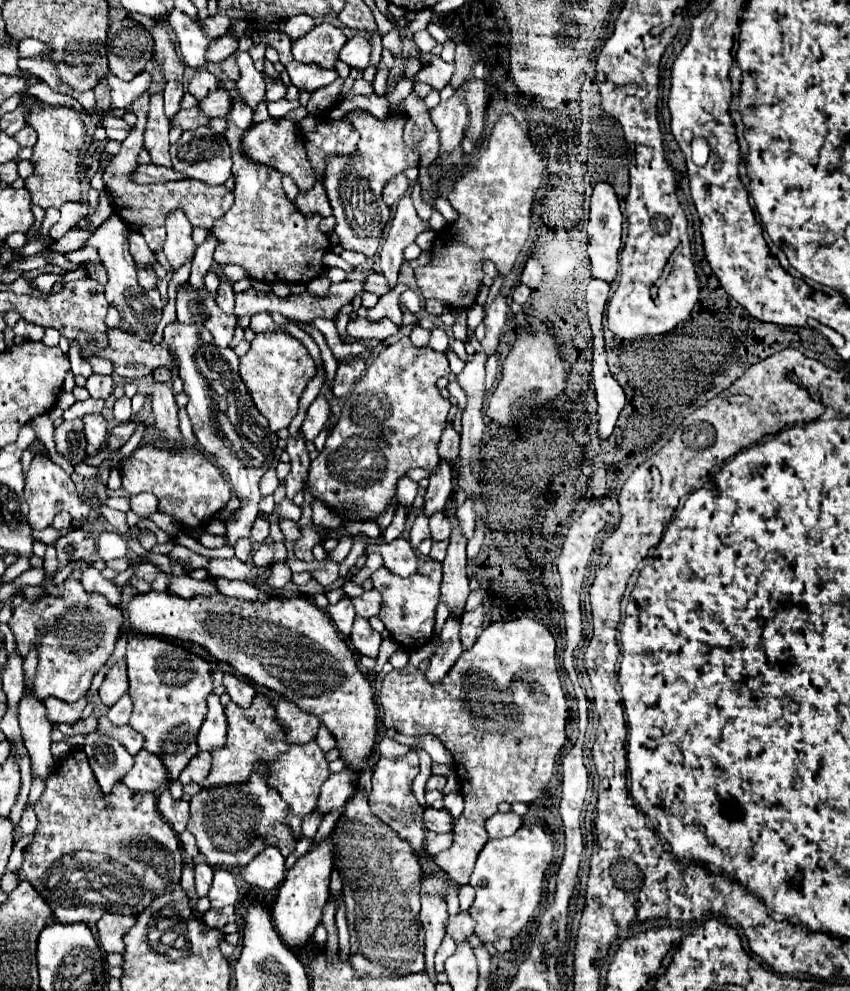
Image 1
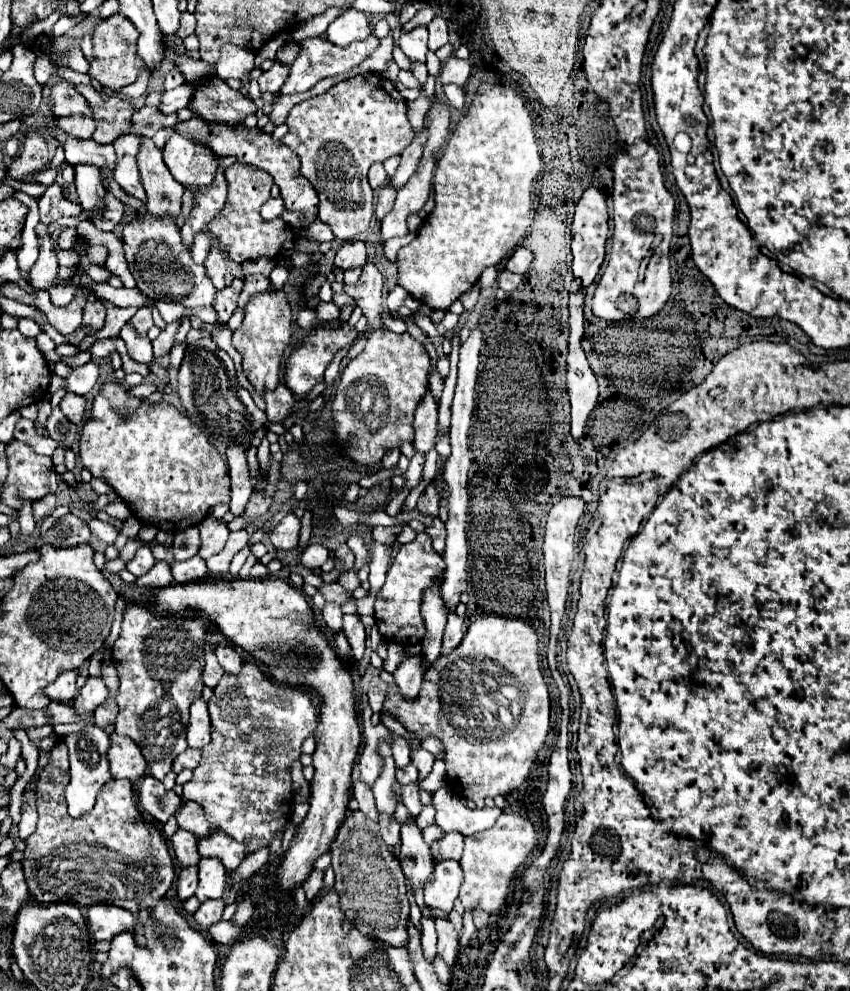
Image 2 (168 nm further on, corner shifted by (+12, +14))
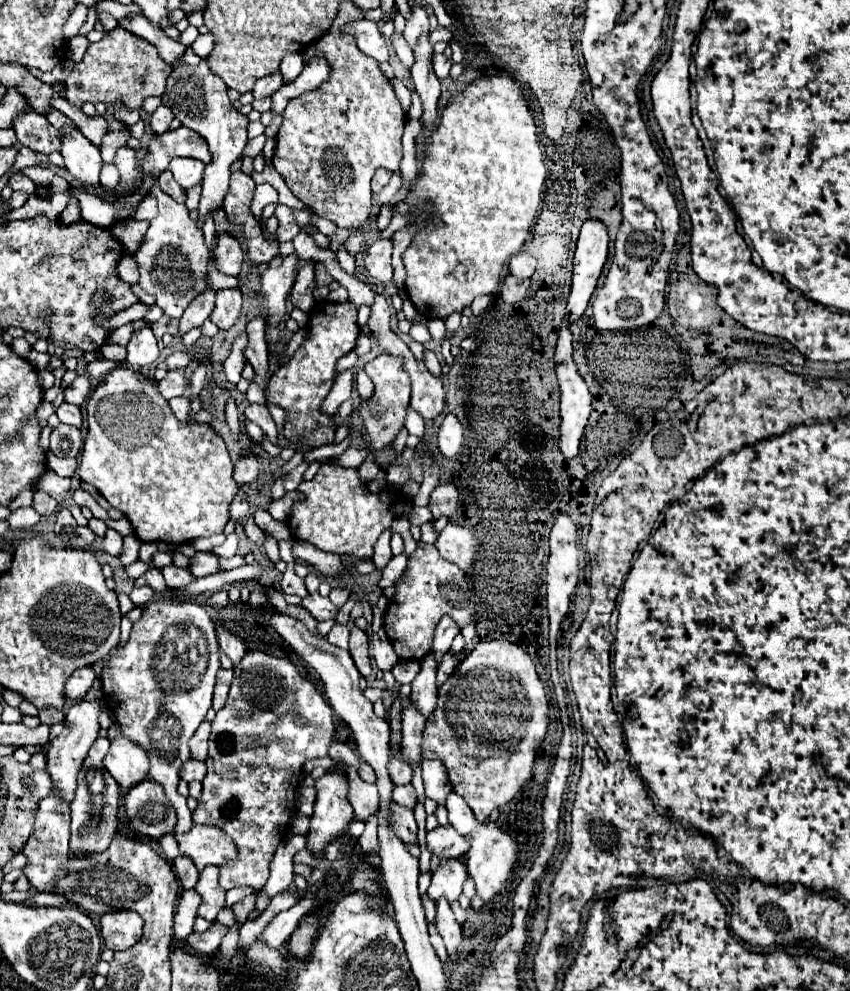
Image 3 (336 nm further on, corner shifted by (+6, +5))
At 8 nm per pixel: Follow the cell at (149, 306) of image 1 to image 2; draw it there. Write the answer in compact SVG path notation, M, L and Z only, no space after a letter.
M77 164L75 166L75 186L79 194L79 204L83 212L89 214L87 220L101 218L107 210L105 204L105 188L101 184L101 174L97 166L87 166L87 164Z

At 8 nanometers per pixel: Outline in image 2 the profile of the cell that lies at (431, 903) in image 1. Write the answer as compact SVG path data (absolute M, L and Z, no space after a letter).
M401 826L399 862L405 878L411 882L413 892L425 888L425 884L431 882L435 864L429 852L429 844L423 840L421 830L417 826Z

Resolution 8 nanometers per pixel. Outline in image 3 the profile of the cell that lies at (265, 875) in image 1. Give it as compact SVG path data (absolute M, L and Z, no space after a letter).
M193 825L187 833L177 833L175 829L169 833L177 839L179 853L189 857L197 869L237 859L235 843L225 833L217 831L217 827Z

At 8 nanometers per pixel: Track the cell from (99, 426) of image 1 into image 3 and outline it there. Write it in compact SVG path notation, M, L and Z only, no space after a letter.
M61 403L57 407L57 417L61 423L69 423L73 427L81 427L81 411L77 405L69 405L69 403Z

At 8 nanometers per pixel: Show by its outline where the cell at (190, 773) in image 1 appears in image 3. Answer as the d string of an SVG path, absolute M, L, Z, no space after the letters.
M189 759L181 765L181 771L179 771L179 777L185 779L187 783L189 781L203 781L207 773L207 767L205 767L205 761L195 761L195 759Z

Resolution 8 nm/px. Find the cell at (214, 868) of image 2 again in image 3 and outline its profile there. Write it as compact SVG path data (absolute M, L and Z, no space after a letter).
M209 865L201 869L195 891L201 895L201 905L197 915L207 921L213 921L225 905L225 891L219 887L219 867Z

